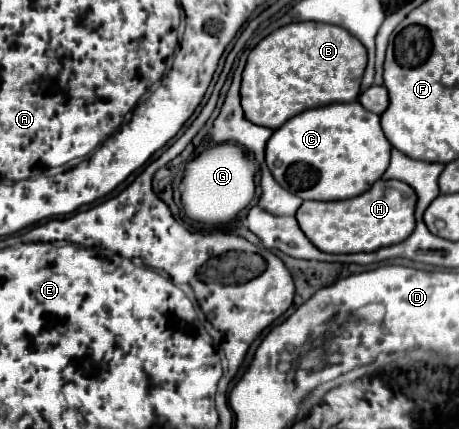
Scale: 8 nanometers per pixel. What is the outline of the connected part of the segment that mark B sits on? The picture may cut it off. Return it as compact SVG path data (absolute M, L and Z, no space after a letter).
M300 21L262 39L248 55L242 73L242 109L254 125L278 129L290 117L330 103L354 101L366 69L366 47L338 25Z

